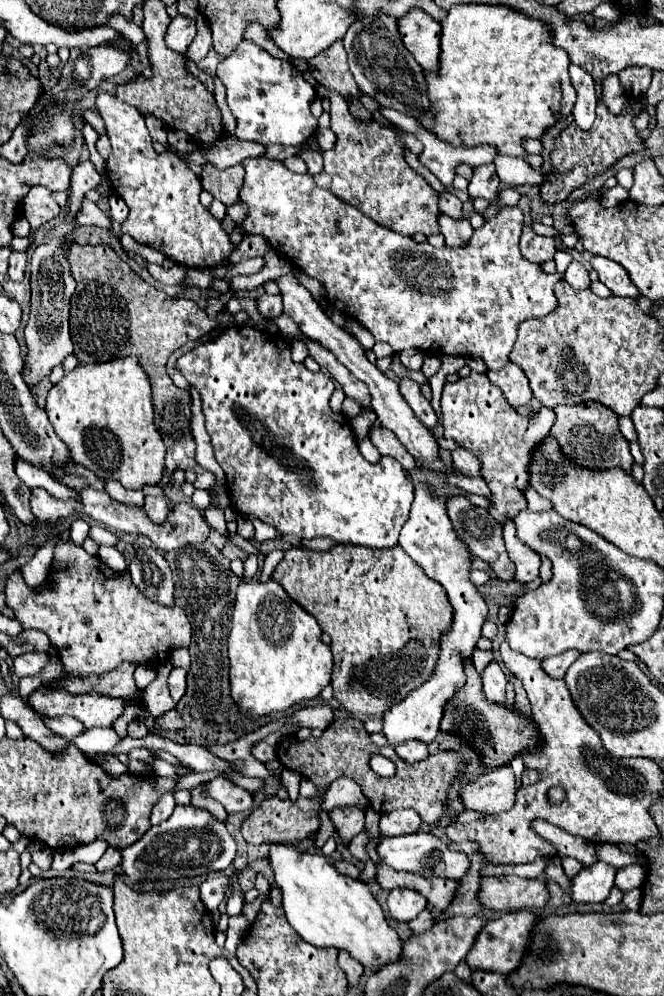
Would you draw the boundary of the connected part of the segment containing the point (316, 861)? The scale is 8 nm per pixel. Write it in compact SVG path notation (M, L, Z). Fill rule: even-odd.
M271 843L267 863L281 891L287 921L307 943L315 947L347 949L363 967L375 971L399 959L403 941L385 923L379 903L363 881L339 873L325 855L303 853L287 843Z

